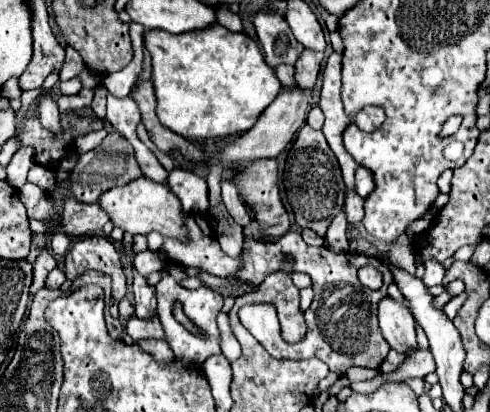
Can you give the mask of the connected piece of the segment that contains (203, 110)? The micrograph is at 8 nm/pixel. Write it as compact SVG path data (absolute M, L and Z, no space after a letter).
M224 26L186 34L148 30L144 42L152 56L158 118L168 130L194 144L236 138L248 132L262 110L282 90L280 80L266 64L258 44L246 34L234 34Z

